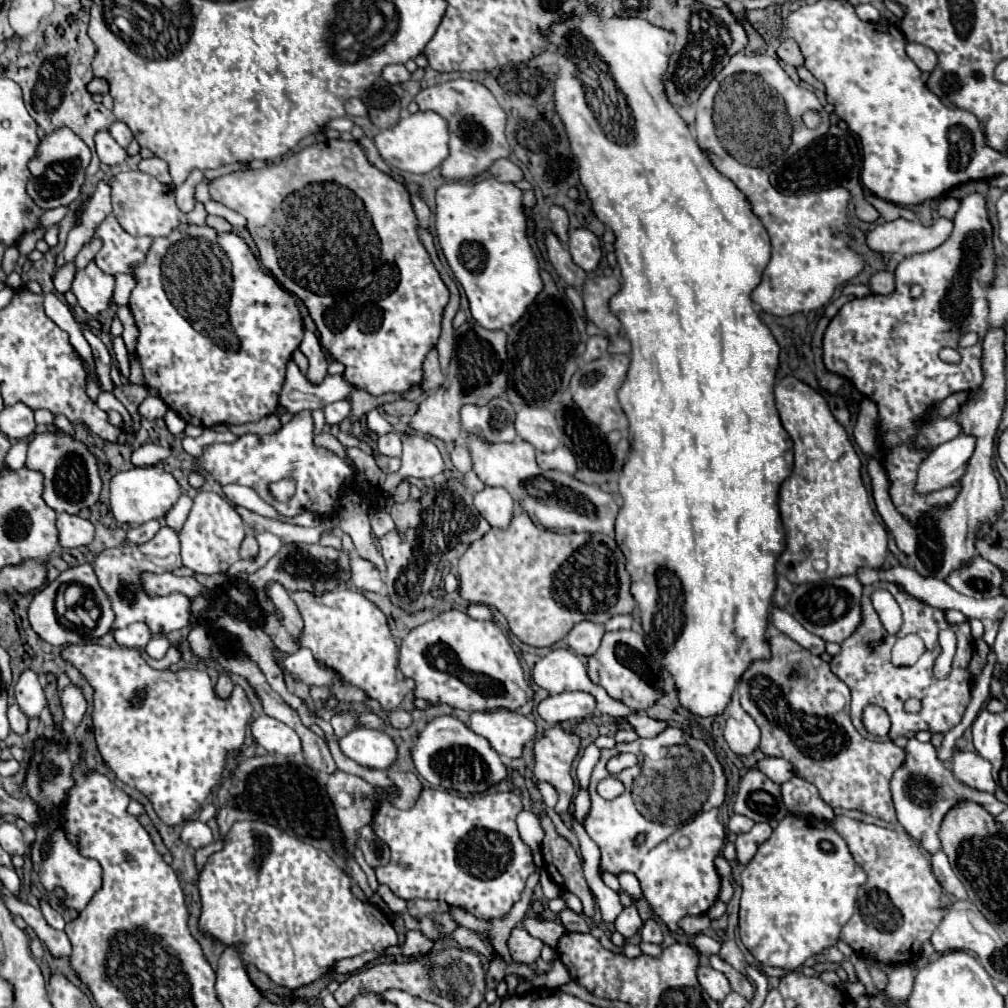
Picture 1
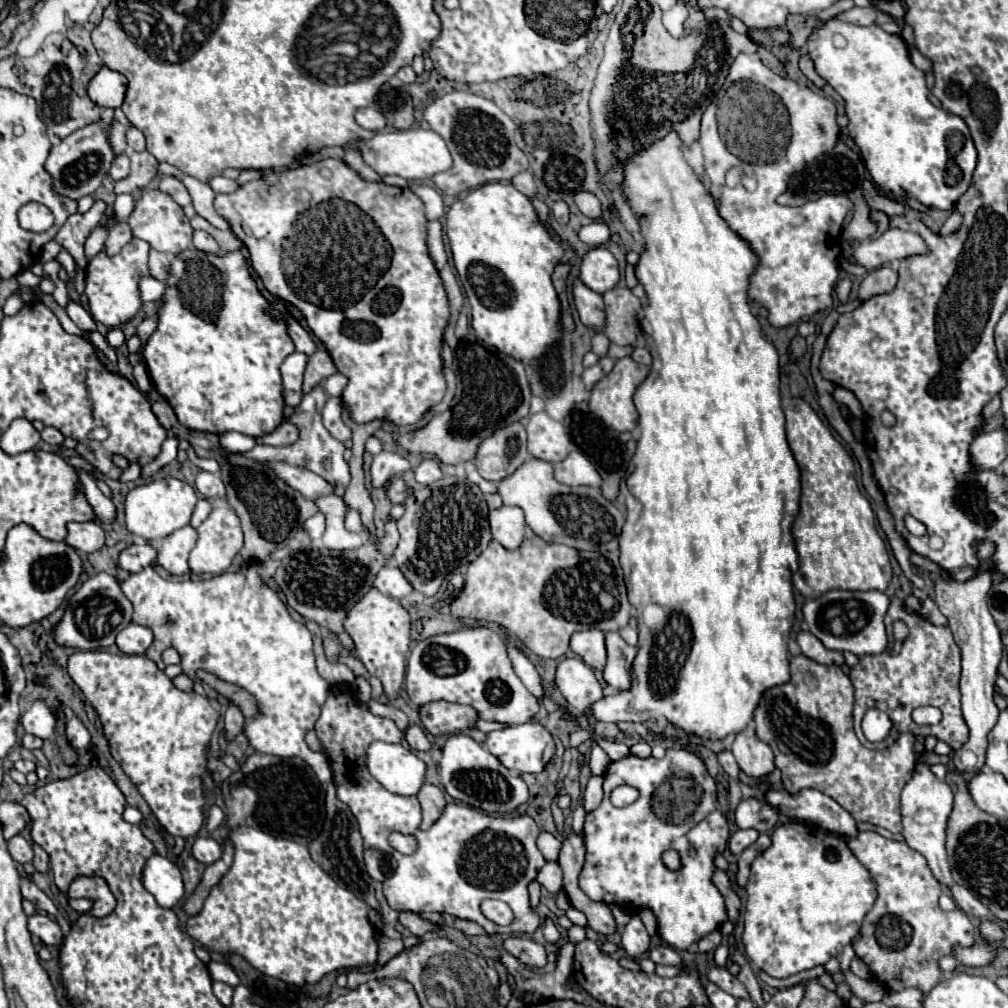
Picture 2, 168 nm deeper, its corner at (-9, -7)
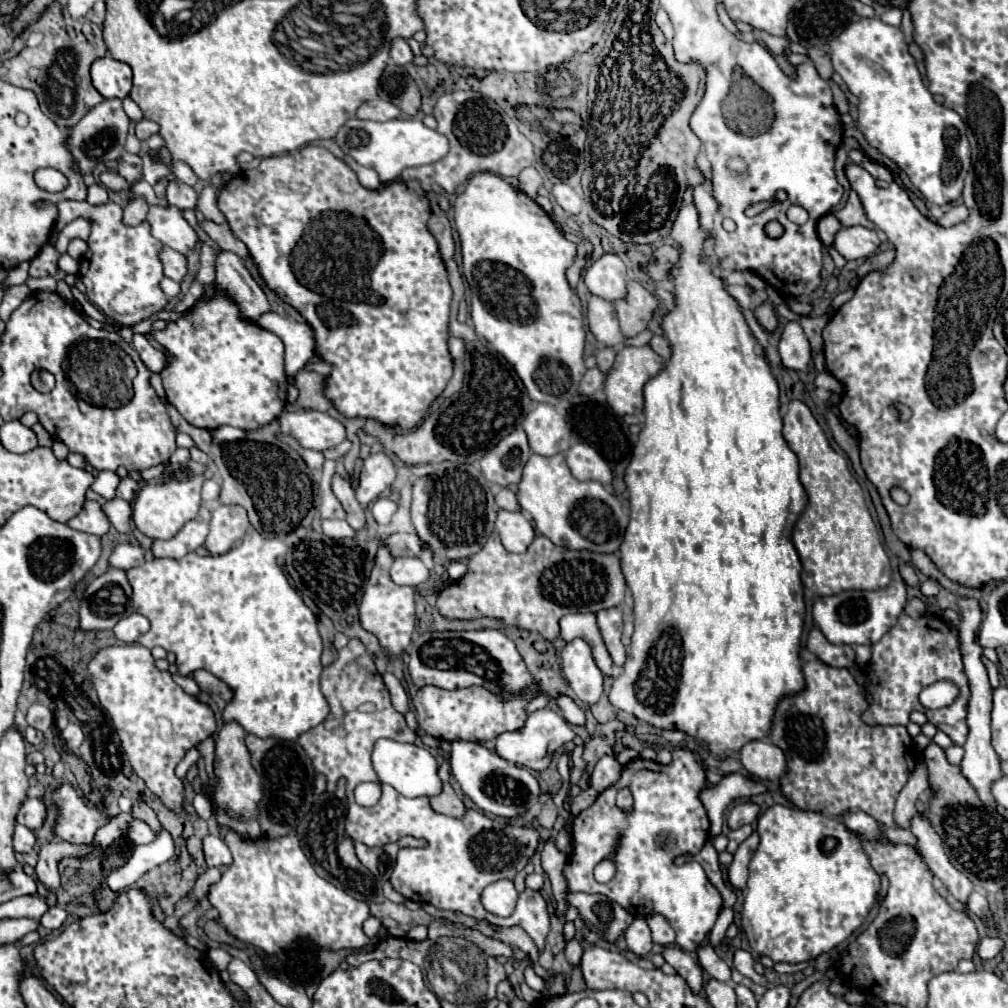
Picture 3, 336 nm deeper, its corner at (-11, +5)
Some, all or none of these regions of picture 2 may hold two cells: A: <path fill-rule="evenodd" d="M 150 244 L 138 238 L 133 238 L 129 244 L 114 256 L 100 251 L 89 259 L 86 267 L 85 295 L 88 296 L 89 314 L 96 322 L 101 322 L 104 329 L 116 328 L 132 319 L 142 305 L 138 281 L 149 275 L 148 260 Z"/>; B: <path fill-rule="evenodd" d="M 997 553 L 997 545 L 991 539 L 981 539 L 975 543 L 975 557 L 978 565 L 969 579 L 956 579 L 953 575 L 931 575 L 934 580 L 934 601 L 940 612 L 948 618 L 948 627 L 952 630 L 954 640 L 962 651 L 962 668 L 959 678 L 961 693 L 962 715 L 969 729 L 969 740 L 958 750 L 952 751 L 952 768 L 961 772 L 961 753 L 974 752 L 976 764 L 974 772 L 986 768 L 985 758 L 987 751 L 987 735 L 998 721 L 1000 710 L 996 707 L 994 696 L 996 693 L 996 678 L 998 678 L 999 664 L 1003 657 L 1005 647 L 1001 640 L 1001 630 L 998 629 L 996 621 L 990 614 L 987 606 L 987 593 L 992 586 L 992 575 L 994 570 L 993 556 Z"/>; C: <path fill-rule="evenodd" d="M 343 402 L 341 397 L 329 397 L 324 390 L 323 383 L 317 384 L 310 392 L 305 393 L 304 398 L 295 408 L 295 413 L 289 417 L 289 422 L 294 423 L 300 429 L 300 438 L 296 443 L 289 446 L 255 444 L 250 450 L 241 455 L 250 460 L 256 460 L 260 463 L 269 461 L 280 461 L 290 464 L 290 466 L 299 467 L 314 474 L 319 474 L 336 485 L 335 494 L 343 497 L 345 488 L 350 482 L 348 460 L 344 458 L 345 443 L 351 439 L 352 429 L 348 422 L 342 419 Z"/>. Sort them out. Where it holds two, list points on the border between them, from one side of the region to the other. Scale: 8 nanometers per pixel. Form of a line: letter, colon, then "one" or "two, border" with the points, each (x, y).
A: one
B: one
C: two, border (329, 397), (320, 411), (321, 421), (325, 429), (342, 443)

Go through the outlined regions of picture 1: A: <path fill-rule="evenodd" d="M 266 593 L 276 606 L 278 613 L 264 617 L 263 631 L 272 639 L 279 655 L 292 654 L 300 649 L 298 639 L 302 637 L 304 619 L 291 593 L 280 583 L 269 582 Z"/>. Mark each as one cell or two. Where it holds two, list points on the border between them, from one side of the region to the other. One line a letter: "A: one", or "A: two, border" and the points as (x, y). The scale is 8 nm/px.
A: one

